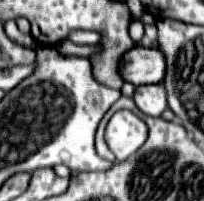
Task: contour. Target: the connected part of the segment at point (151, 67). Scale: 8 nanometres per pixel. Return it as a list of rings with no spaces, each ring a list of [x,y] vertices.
[[[135,46],[127,50],[119,60],[119,74],[125,82],[133,86],[143,84],[159,84],[163,80],[165,60],[163,54],[155,48]]]

